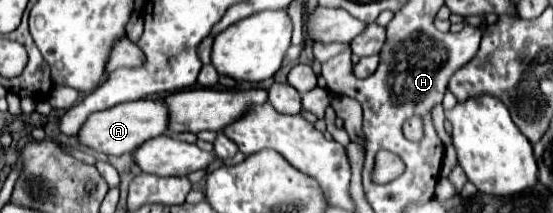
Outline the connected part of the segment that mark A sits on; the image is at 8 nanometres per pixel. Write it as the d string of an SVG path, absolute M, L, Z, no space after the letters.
M135 100L135 102L123 102L113 106L113 110L101 110L101 114L91 114L89 122L81 128L81 134L77 134L79 144L103 152L121 156L125 152L137 150L143 142L165 134L167 130L167 106L161 100Z

